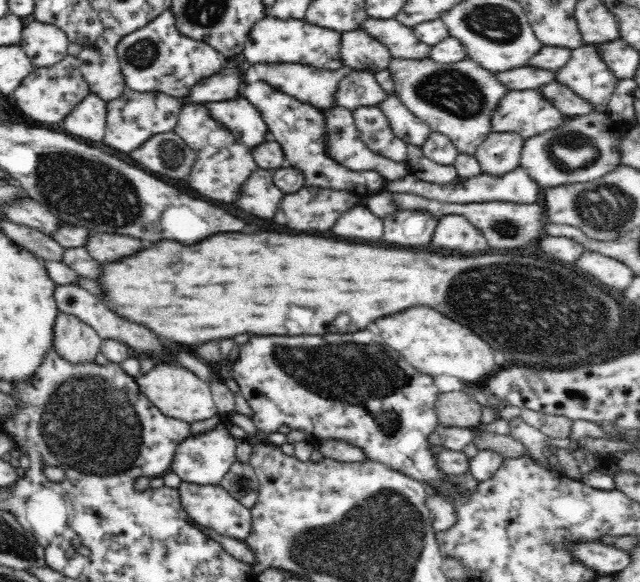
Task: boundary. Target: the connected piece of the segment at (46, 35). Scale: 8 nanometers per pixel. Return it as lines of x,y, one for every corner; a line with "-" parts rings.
35,21
24,28
19,45
34,68
49,68
68,55
69,43
65,32
57,26

